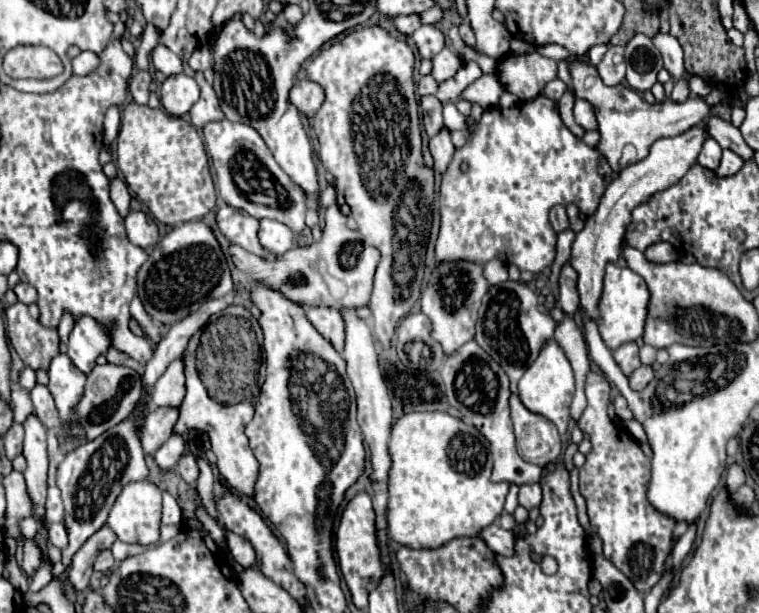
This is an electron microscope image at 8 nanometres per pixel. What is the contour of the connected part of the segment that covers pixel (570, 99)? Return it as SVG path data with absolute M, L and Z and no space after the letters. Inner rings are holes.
M568 87L568 91L560 97L560 117L564 121L564 125L576 135L576 137L582 137L584 135L584 129L580 125L576 125L574 117L572 117L572 107L574 107L574 101L576 101L576 95L572 91L572 87Z

